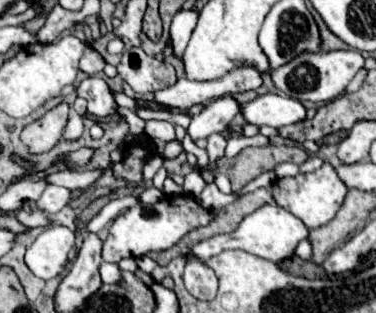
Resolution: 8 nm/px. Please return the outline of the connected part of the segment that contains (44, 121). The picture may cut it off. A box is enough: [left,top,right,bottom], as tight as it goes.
[21,102,69,152]

